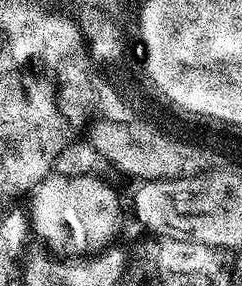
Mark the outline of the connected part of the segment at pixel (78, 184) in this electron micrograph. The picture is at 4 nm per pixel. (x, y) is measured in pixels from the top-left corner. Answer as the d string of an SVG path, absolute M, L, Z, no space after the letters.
M51 173L32 190L31 211L29 210L32 232L45 241L45 246L52 254L60 257L86 256L93 247L110 246L119 229L121 207L116 193L110 185L97 178L96 174L87 176L59 176Z

